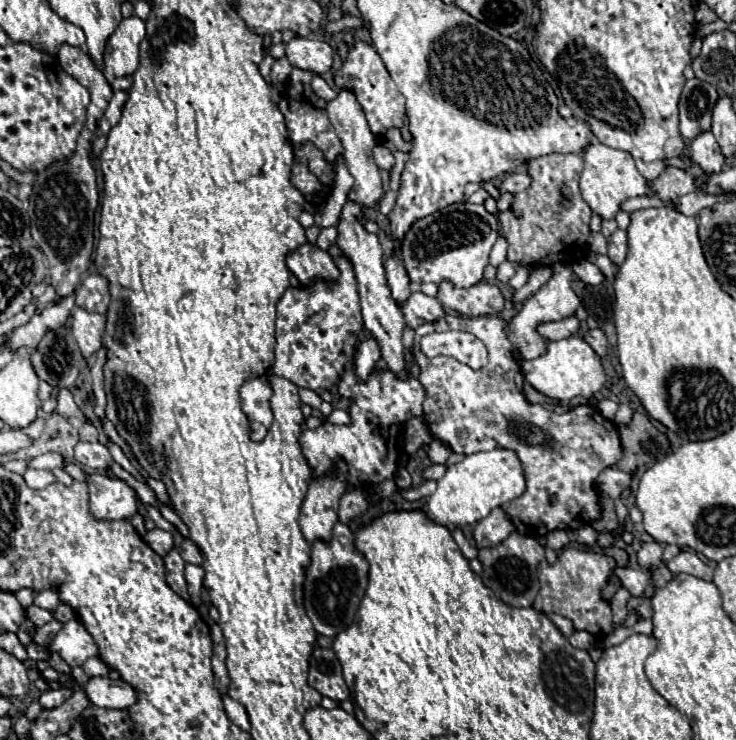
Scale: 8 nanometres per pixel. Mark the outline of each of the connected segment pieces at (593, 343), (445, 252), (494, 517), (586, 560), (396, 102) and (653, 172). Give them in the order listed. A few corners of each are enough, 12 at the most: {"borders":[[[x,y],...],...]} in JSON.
{"borders":[[[599,328],[587,330],[587,344],[603,358],[607,338]],[[457,202],[401,240],[411,282],[483,280],[499,220]],[[501,508],[473,528],[477,548],[501,544],[515,526]],[[567,546],[539,564],[533,608],[569,618],[595,638],[613,634],[603,598],[611,574],[631,596],[645,570]],[[355,42],[337,88],[355,92],[373,136],[405,124],[405,100],[381,56]],[[637,162],[637,170],[651,182],[659,178],[665,162]]]}

